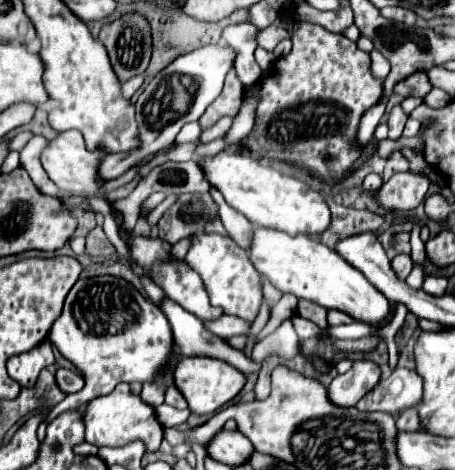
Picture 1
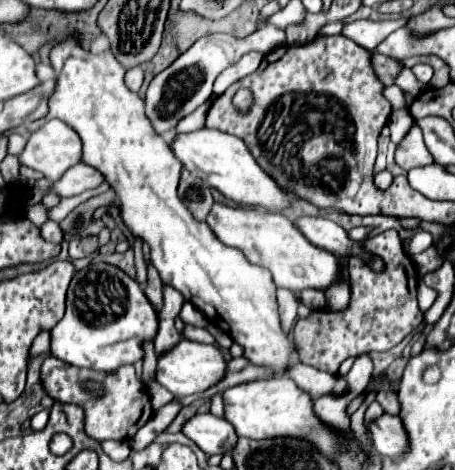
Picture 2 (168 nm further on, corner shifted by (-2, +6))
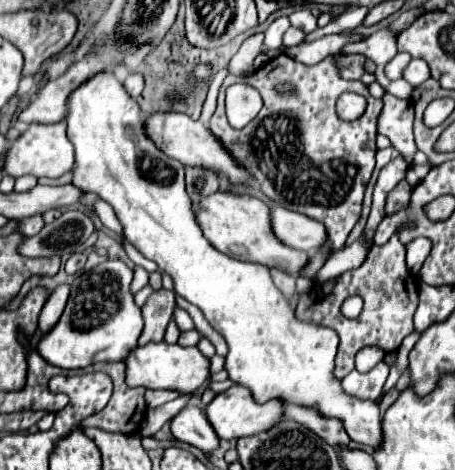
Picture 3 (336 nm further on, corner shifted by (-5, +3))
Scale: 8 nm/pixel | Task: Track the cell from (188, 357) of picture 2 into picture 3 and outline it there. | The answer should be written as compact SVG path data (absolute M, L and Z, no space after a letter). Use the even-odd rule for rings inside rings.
M149 342L145 346L135 346L127 358L123 360L127 368L127 386L131 388L165 388L165 390L177 390L181 394L193 392L209 378L209 360L195 348L183 348L179 344L167 344L167 342Z

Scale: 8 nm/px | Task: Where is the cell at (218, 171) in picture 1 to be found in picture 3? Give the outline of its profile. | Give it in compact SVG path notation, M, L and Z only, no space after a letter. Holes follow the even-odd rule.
M155 112L155 114L149 114L145 118L143 128L161 152L165 152L169 158L175 158L175 160L183 162L185 166L205 166L205 168L211 168L215 172L223 172L233 184L253 180L245 168L239 168L239 164L235 160L231 160L231 154L219 144L219 140L201 122L191 120L187 114Z

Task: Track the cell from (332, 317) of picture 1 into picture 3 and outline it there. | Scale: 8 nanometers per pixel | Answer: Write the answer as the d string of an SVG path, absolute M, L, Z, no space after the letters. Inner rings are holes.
M401 156L393 158L381 172L379 172L379 178L377 178L377 184L375 184L375 192L373 192L373 206L371 206L371 214L369 214L369 220L367 220L367 226L365 226L365 234L367 238L373 242L373 230L379 226L379 222L383 220L385 216L385 198L387 194L397 186L397 182L401 182L405 178L405 172L407 172L407 160L403 160Z

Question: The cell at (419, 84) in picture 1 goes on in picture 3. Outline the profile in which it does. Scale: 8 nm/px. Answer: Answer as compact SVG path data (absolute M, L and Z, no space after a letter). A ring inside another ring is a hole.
M349 54L349 56L335 56L335 64L339 68L339 74L345 80L359 80L363 84L371 84L375 82L375 76L365 72L363 64L365 64L365 56L363 54Z

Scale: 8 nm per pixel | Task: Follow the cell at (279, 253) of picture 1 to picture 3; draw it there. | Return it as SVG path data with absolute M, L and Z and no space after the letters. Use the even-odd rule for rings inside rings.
M215 192L211 196L203 196L203 200L199 204L193 204L193 212L195 212L197 224L201 226L203 236L219 252L223 252L231 258L265 264L269 268L279 268L293 276L299 274L309 260L307 252L287 248L275 238L275 234L271 232L269 206L265 202L261 202L259 198L247 196L247 194L241 196L241 194L233 194L233 192Z

